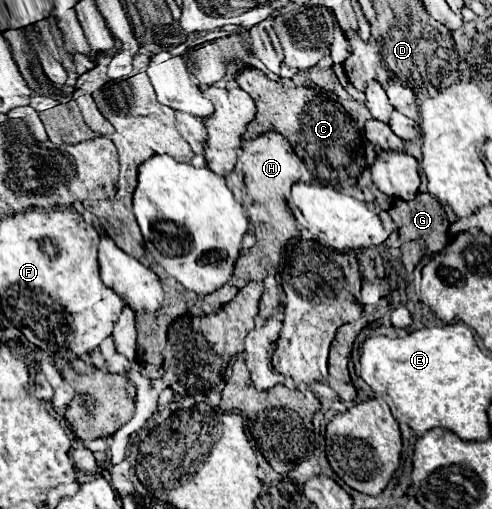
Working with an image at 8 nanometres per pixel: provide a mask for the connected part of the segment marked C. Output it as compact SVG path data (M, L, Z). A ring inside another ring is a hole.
M246 68L244 72L236 76L236 82L240 84L242 90L246 90L252 96L258 108L256 118L246 128L246 134L244 134L246 140L252 140L270 130L280 132L294 146L294 152L306 164L310 174L314 174L314 178L318 178L322 184L346 190L344 186L348 184L348 180L350 180L350 186L356 182L354 170L356 170L358 158L352 158L350 162L350 144L354 140L360 140L362 134L340 102L336 102L324 92L316 92L310 88L292 86L290 90L284 84L270 80L258 68ZM300 116L302 116L302 124L300 124Z

